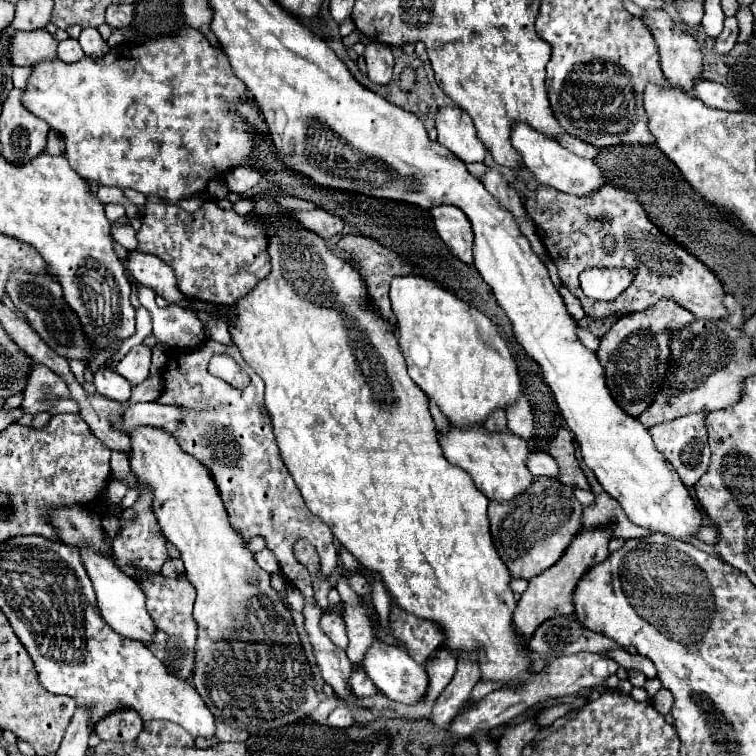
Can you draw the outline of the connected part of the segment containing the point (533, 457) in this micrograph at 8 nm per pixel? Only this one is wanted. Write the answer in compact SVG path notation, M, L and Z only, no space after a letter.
M537 451L537 453L529 453L527 457L527 467L531 469L533 477L539 475L547 475L547 477L557 477L557 463L553 461L551 455Z

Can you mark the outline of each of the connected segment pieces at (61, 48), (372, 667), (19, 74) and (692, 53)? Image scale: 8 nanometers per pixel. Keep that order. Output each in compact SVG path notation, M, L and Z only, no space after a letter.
M67 39L67 41L61 41L57 45L57 59L61 59L63 63L75 63L83 57L83 49L79 45L77 39Z
M375 639L375 643L371 645L371 649L365 655L363 669L365 669L367 677L375 683L375 687L391 701L397 701L403 705L417 705L427 695L429 675L427 675L425 667L415 663L403 649L399 649L395 645L387 645L387 643Z
M15 67L13 69L13 85L19 87L19 89L25 89L29 75L31 75L29 67Z
M649 9L647 17L643 21L649 25L649 29L651 29L651 33L653 33L653 37L657 41L657 45L659 45L661 69L663 69L665 79L671 83L671 87L683 89L685 93L693 95L693 85L695 85L697 77L703 71L703 53L701 53L701 47L699 47L697 39L691 33L687 33L685 27L675 23L665 11Z

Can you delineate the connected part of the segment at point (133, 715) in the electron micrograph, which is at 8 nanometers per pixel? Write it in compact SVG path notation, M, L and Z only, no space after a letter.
M123 709L123 711L115 711L109 717L101 719L95 727L95 733L99 735L101 741L131 745L141 733L141 727L143 727L143 721L137 715L137 711Z

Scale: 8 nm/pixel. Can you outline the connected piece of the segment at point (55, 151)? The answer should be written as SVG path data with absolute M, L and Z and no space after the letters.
M53 129L49 131L47 153L49 153L49 155L63 155L63 139L61 139L61 137L59 137L59 133L55 133Z

